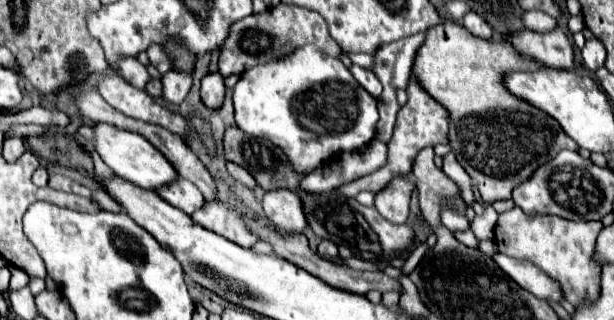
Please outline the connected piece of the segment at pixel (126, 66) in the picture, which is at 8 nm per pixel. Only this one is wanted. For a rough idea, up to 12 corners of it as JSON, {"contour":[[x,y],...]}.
{"contour":[[134,56],[118,60],[118,72],[134,88],[144,88],[150,74]]}

